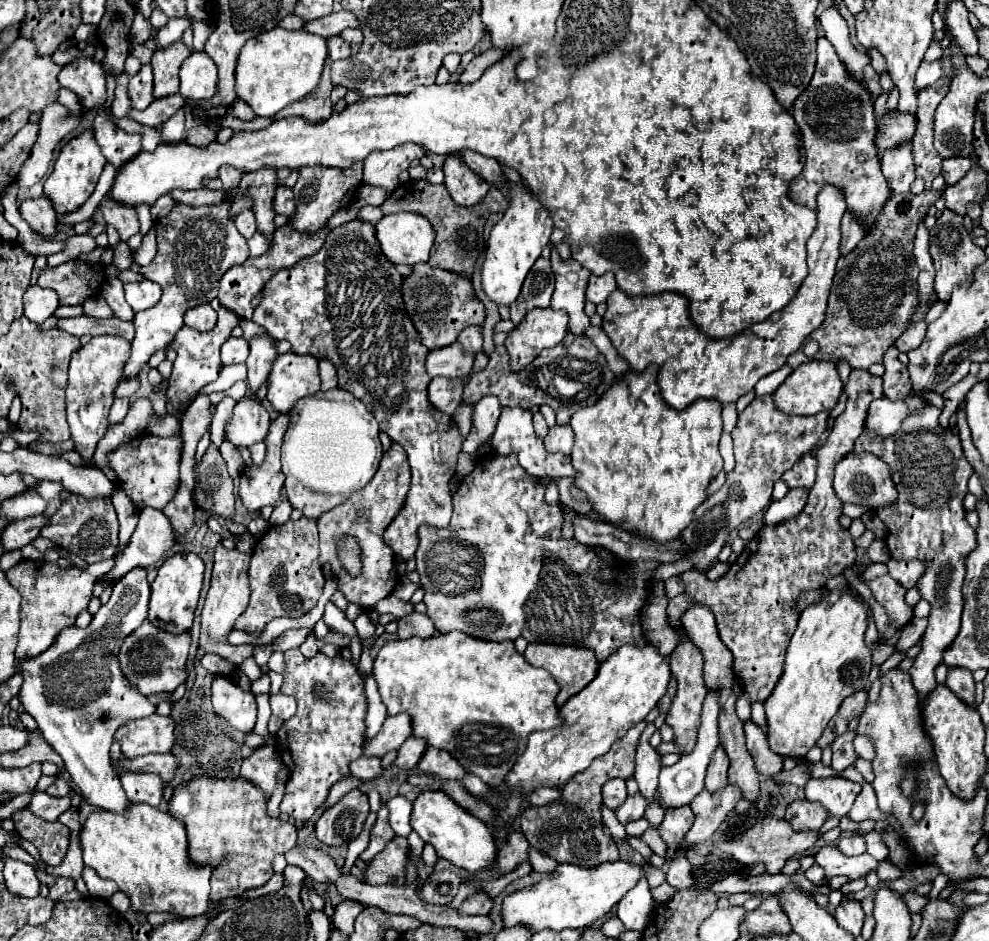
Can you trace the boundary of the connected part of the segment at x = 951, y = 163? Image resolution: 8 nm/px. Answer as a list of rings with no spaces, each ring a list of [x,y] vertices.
[[[950,157],[950,159],[944,159],[942,161],[942,177],[948,185],[954,185],[956,181],[960,181],[968,169],[970,169],[972,161],[970,157]]]

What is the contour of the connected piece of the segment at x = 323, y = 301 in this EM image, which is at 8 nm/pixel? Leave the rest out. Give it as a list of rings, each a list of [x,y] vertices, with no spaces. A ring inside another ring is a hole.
[[[354,219],[332,229],[326,237],[324,247],[316,255],[308,257],[308,261],[300,261],[300,265],[294,265],[292,269],[278,271],[264,285],[262,301],[254,309],[252,321],[266,327],[274,339],[290,341],[294,353],[330,359],[338,371],[338,387],[358,397],[376,417],[380,429],[386,431],[392,441],[398,441],[404,447],[412,471],[412,485],[406,497],[406,505],[396,521],[392,521],[392,525],[386,529],[384,541],[394,549],[398,559],[408,561],[418,549],[420,525],[446,527],[450,523],[452,497],[448,481],[456,473],[456,461],[462,451],[462,437],[452,417],[444,417],[442,413],[436,413],[432,405],[428,405],[426,387],[430,377],[424,373],[424,353],[428,353],[428,349],[420,343],[412,321],[408,321],[408,315],[404,313],[400,281],[402,275],[394,269],[392,263],[386,261],[384,253],[380,253],[374,237],[374,227],[370,223]]]

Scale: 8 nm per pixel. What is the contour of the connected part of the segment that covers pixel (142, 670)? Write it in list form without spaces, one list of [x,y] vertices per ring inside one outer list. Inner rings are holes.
[[[144,619],[144,623],[122,641],[118,661],[120,667],[124,667],[124,675],[128,677],[128,681],[132,681],[130,685],[136,687],[142,695],[174,691],[186,679],[186,659],[190,645],[190,631],[176,635],[158,629],[150,619]]]

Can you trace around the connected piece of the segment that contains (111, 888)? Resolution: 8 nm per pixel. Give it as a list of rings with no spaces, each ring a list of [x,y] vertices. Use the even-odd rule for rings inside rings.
[[[84,867],[84,873],[82,873],[82,879],[88,887],[88,893],[90,897],[100,897],[100,899],[110,899],[116,891],[118,891],[118,885],[114,881],[108,881],[108,879],[102,879],[96,875],[94,869],[90,867]]]

